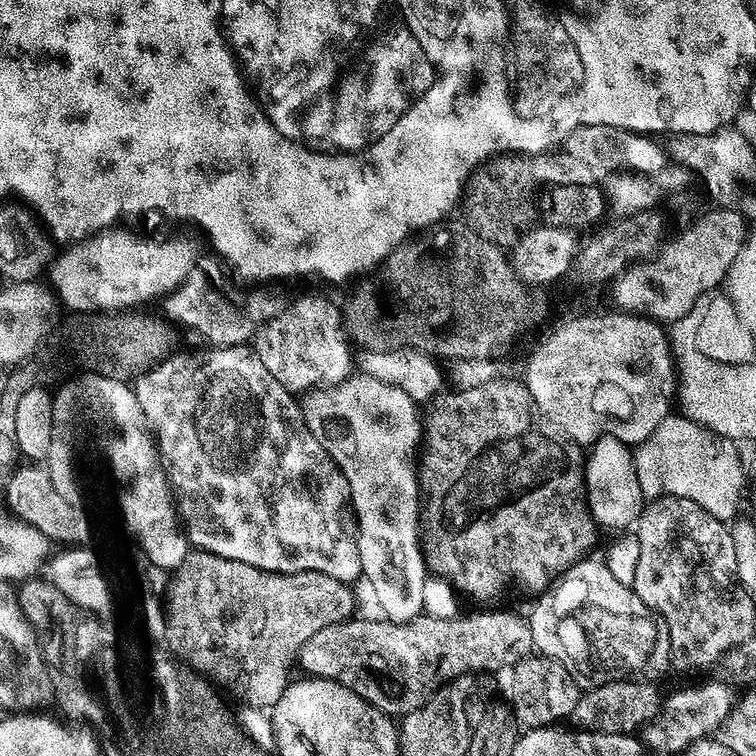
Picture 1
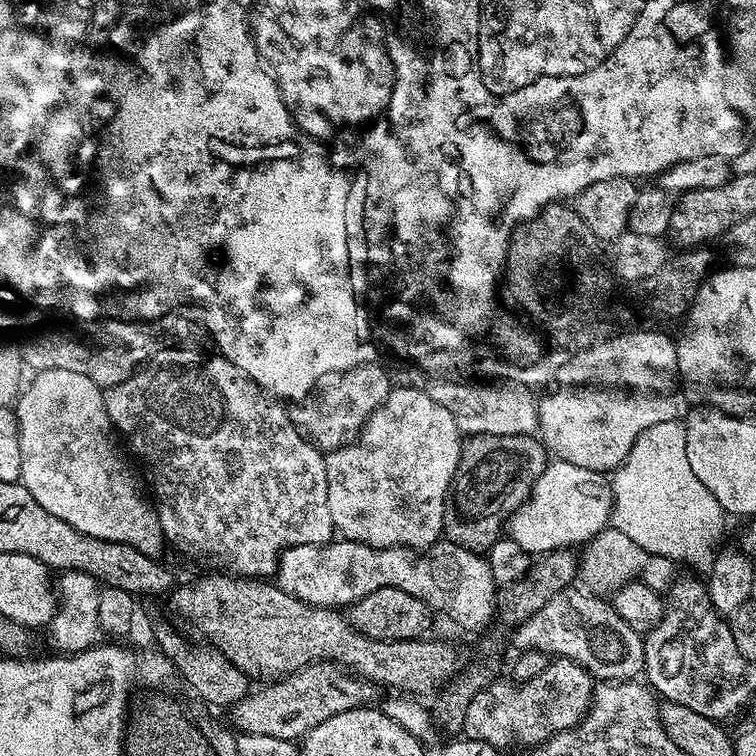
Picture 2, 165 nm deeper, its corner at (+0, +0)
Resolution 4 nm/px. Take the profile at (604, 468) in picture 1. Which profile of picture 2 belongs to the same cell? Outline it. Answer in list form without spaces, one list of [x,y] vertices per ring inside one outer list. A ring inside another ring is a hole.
[[[553,459],[532,487],[532,495],[506,525],[507,535],[521,553],[543,554],[559,548],[584,546],[609,527],[612,519],[612,489],[599,472],[591,472],[565,460]]]

